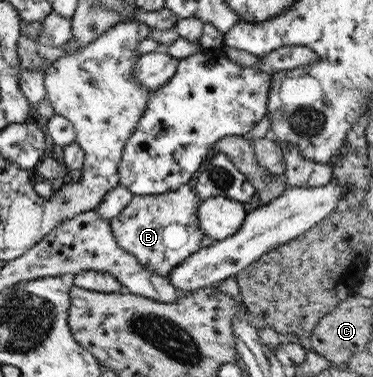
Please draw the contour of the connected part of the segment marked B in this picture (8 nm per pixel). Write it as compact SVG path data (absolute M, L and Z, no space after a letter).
M187 185L173 191L160 193L160 195L131 196L130 202L123 207L116 218L109 221L112 236L114 236L116 244L122 250L133 255L144 269L148 269L162 278L168 278L176 265L200 249L200 239L202 239L203 233L200 231L197 221L199 201L200 199Z

